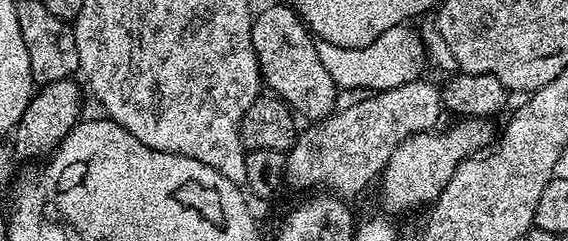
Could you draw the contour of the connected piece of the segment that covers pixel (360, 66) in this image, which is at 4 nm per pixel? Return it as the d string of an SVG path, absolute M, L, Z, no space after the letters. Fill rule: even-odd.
M396 25L381 32L361 48L339 47L337 44L318 40L317 54L325 70L340 90L363 89L372 92L390 90L418 80L424 73L425 47L419 34L409 25Z

